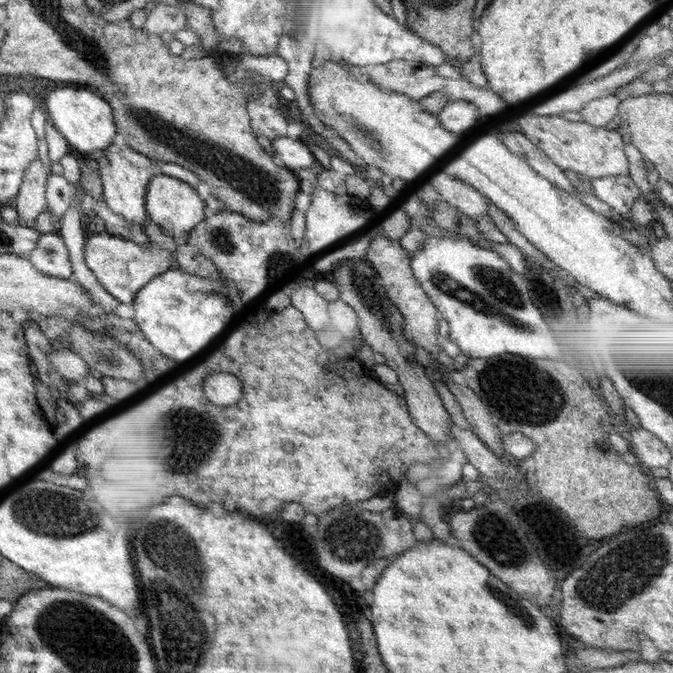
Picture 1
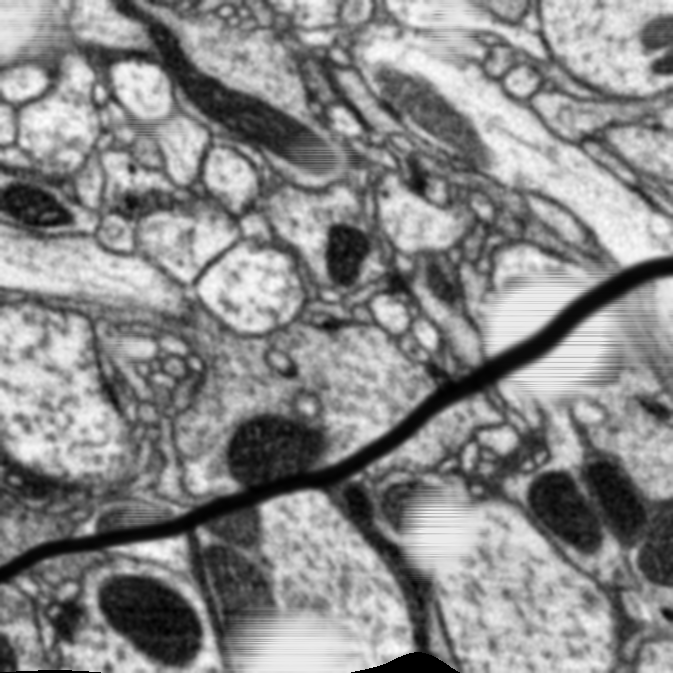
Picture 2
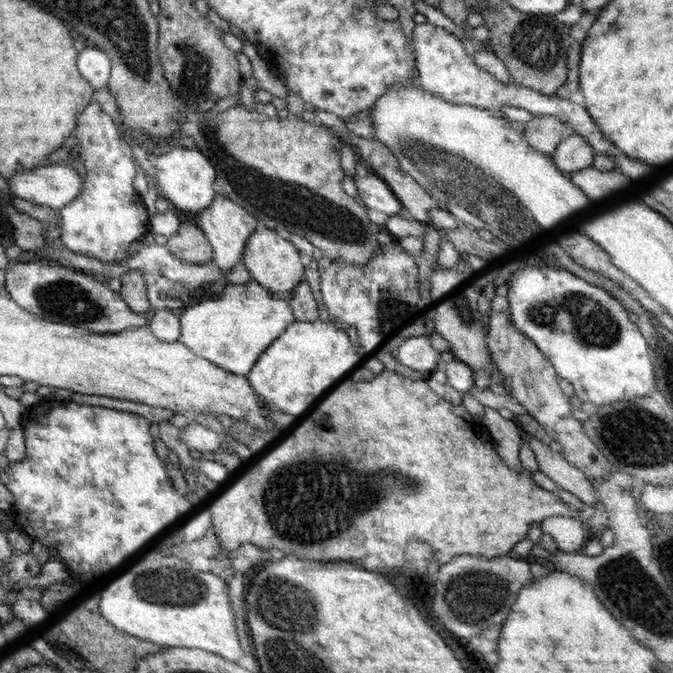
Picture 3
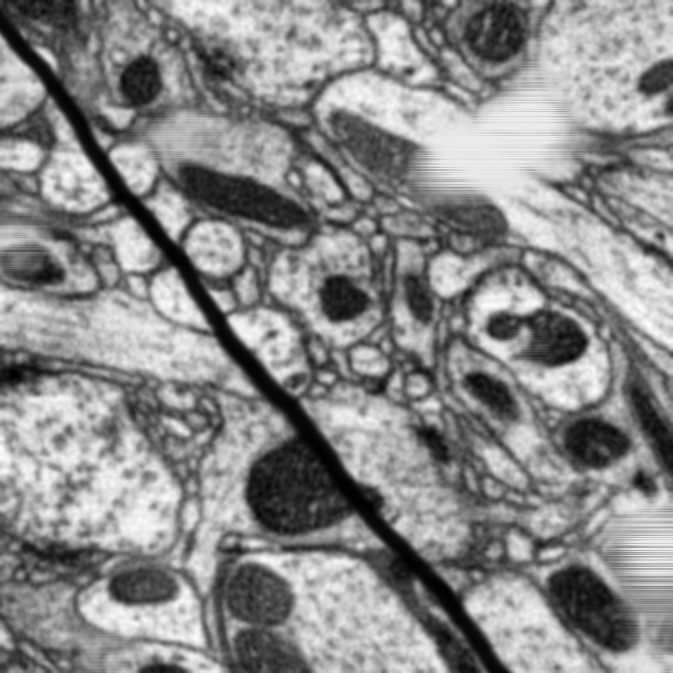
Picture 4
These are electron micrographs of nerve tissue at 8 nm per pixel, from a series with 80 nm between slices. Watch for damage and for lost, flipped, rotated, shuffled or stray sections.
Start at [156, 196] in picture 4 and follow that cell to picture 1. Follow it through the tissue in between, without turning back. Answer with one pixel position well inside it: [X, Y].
[125, 173]

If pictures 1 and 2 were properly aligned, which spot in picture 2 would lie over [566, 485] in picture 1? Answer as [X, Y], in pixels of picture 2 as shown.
[627, 450]

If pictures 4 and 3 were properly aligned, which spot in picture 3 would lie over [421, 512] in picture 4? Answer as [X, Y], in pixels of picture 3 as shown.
[470, 501]

